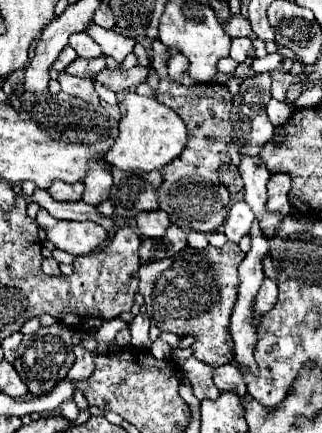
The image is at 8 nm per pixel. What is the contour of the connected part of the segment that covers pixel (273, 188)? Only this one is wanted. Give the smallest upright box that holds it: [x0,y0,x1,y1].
[266,174,292,214]

